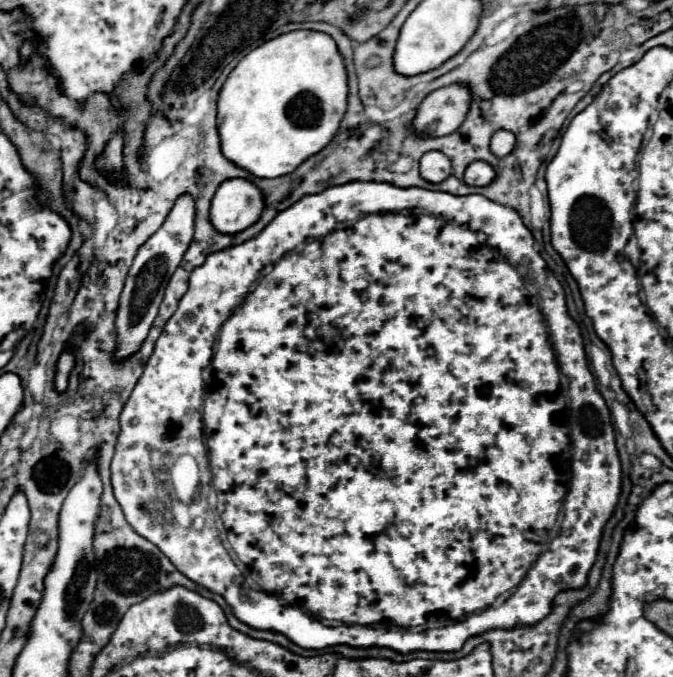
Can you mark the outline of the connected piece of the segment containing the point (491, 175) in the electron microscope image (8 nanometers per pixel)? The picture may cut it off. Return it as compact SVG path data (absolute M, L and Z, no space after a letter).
M471 162L463 180L469 186L489 186L495 180L495 168L487 162Z

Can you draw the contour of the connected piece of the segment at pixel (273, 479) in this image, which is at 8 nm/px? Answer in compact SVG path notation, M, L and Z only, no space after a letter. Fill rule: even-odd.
M349 182L349 184L341 184L341 186L331 186L331 188L327 188L327 190L323 190L323 192L321 192L321 194L311 194L311 196L303 196L303 198L301 198L301 200L299 200L299 202L295 202L295 204L293 204L293 206L291 206L291 208L287 208L287 210L283 210L283 212L279 212L279 214L277 214L277 216L275 216L275 218L273 218L273 220L271 220L271 222L269 222L269 224L267 224L267 226L265 226L265 228L263 228L263 230L261 230L261 232L259 232L259 234L257 234L257 236L255 236L255 238L251 238L251 240L247 240L247 242L243 242L243 244L237 244L237 246L229 246L229 248L225 248L225 250L219 250L219 252L213 252L213 254L209 254L209 256L207 256L207 260L205 260L205 262L203 262L203 264L201 264L201 266L197 266L197 268L195 268L195 270L193 270L193 272L191 272L191 278L189 278L189 288L187 288L187 292L185 292L185 294L183 294L183 298L181 298L181 300L179 300L179 306L177 306L177 310L175 310L175 314L173 314L173 316L171 316L171 318L169 318L169 322L167 322L167 324L165 324L165 328L163 328L163 332L161 332L161 336L159 336L159 340L157 340L157 342L155 342L155 350L153 350L153 354L151 354L151 358L149 358L149 360L147 360L147 364L145 364L145 372L143 372L143 376L141 376L141 378L139 378L139 382L137 382L137 386L135 386L135 390L133 390L133 394L131 394L131 398L129 398L129 400L127 400L127 404L125 404L125 408L123 408L123 412L121 412L121 434L119 434L119 440L117 440L117 448L115 448L115 456L113 456L113 462L111 462L111 482L113 482L113 490L115 490L115 498L117 498L117 502L119 502L119 506L121 506L121 510L123 510L123 514L125 514L125 520L127 520L127 522L129 522L129 524L131 524L131 526L133 526L133 530L135 530L135 532L137 532L137 534L141 534L141 536L143 536L143 538L147 538L147 540L149 540L149 542L153 542L153 544L155 544L155 546L157 546L157 548L159 548L159 550L161 550L161 552L163 552L163 554L165 554L165 556L167 556L167 558L169 558L169 560L171 560L171 564L173 564L173 566L175 566L175 568L177 568L177 570L179 570L179 572L181 572L181 574L185 574L185 576L187 576L187 578L189 578L189 580L193 580L193 582L197 582L197 584L199 584L199 586L203 586L203 588L207 588L207 590L209 590L209 592L213 592L213 594L221 594L221 596L223 596L223 598L225 598L225 602L227 602L227 604L229 604L229 606L231 606L231 610L233 610L233 614L235 614L235 616L237 616L237 618L239 618L239 620L241 620L241 622L245 622L245 624L247 624L247 626L251 626L251 628L257 628L257 630L273 630L273 632L281 632L281 634L283 634L283 636L287 636L287 638L289 638L289 640L291 640L291 642L295 642L295 644L297 644L297 646L301 646L301 648L307 648L307 650L323 650L323 648L325 648L325 646L337 646L337 644L345 644L345 646L351 646L351 648L371 648L371 646L379 646L379 648L391 648L391 650L395 650L395 652L399 652L399 654L409 654L409 652L415 652L415 650L425 650L425 652L457 652L457 650L461 650L461 648L463 648L463 644L465 644L465 642L467 642L467 638L471 638L471 636L475 636L475 634L485 634L485 632L491 632L491 630L511 630L511 628L517 628L517 626L533 626L533 624L537 624L537 622L541 622L541 620L543 620L543 618L545 618L545 616L549 616L549 612L551 612L551 610L553 610L553 602L555 602L555 596L557 596L557 594L559 594L559 592L563 592L563 590L579 590L579 588L581 588L581 586L585 586L585 582L587 582L587 574L589 574L589 568L591 568L591 566L593 566L593 564L595 564L595 558L597 558L597 550L599 550L599 544L601 544L601 536L603 536L603 528L605 528L605 524L607 524L607 520L609 520L609 518L611 518L611 516L613 516L613 512L615 512L615 506L617 506L617 502L619 502L619 496L621 496L621 462L619 462L619 454L617 454L617 448L615 448L615 430L613 430L613 424L611 424L611 416L609 416L609 408L607 408L607 404L605 404L605 400L603 400L603 398L601 398L601 394L599 394L599 392L597 392L597 386L595 386L595 378L593 378L593 374L591 374L591 370L589 370L589 362L587 362L587 354L585 354L585 344L583 344L583 336L581 336L581 330L579 330L579 326L577 326L577 322L575 322L575 320L573 320L573 318L571 318L571 316L569 316L569 312L567 312L567 306L565 306L565 294L563 294L563 288L561 288L561 284L559 284L559 280L557 280L557 278L555 278L555 276L553 276L553 272L551 272L551 270L549 270L549 268L547 268L547 264L545 264L545 260L543 260L543 258L541 258L541 256L539 256L539 252L537 252L537 250L533 250L533 234L531 234L531 232L529 232L529 228L527 228L527 226L525 226L525 224L523 224L523 220L521 220L521 216L519 216L519 214L517 214L517 212L515 212L515 210L511 210L511 208L507 208L507 206L501 206L501 204L497 204L497 202L491 202L491 200L489 200L489 198L485 198L485 196L481 196L481 194L471 194L471 196L451 196L451 194L447 194L447 192L433 192L433 190L425 190L425 188L397 188L397 186L393 186L393 184L385 184L385 182ZM431 214L443 214L443 216L447 216L447 218L449 218L449 220L437 220L437 218L435 218L435 216L431 216ZM345 220L351 220L351 222L355 222L355 220L359 220L359 222L355 222L355 224L353 224L353 226L351 226L351 228L343 228L343 230L335 230L335 226L337 226L337 224L339 224L339 222L345 222ZM307 238L321 238L321 240L313 240L313 242L309 242L309 244L307 244L307 246L305 246L305 248L303 248L303 250L301 250L301 252L291 252L291 254L289 254L289 250L293 250L293 248L295 248L295 246L297 246L297 244L301 244L301 242L305 242L305 240L307 240ZM265 264L275 264L275 266L273 266L273 270L271 270L271 272L269 272L269 274L267 274L267 276L263 276L263 278L261 278L261 280L259 280L259 284L257 284L257 286L255 286L255 290L253 290L253 292L251 292L251 294L249 294L249 290L251 290L251 284L253 284L253 282L255 282L255 280L257 280L257 276L259 276L259 272L261 272L261 268L263 268L263 266L265 266ZM523 278L525 278L525 280L527 280L527 282L533 282L533 284L537 284L537 288L539 288L539 294L541 294L541 298L543 298L543 314L541 314L541 310L539 310L539 304L537 304L537 300L535 300L535 298L533 298L533 296L531 296L531 294L529 294L529 288L527 288L527 282L525 282L525 280L523 280ZM543 316L545 316L545 320L547 320L547 324L549 324L549 329L548 329L548 333L549 333L549 334L550 334L550 335L549 335L549 336L550 336L550 339L549 339L549 340L550 340L550 342L547 342L547 332L545 332L545 322L543 322ZM303 326L307 326L307 330L311 330L311 338L315 338L315 342L311 342L311 346L303 346ZM559 368L561 368L561 370L563 370L563 372L565 372L565 374L567 374L567 378L569 378L569 406L571 406L571 440L569 440L569 422L567 422L567 406L565 406L565 396L563 396L563 394L561 394L561 398L559 398L559 384L561 384L561 374L559 374ZM255 378L261 378L261 380L263 380L263 386L259 386L259 384L257 384L257 386L255 386ZM218 382L221 382L221 388L219 388L219 390L217 390L217 392L215 392L215 394L217 394L217 396L207 396L207 398L205 398L205 406L203 406L203 404L204 404L204 394L205 394L205 393L206 393L206 389L209 389L209 387L210 387L210 386L211 386L211 385L213 385L213 387L216 387L216 388L218 388L218 387L219 387L219 386L217 386L217 383L218 383ZM571 446L573 446L573 476L571 476L571 484L569 484L569 474L567 474L567 454L569 454L569 460L571 460ZM182 453L192 453L192 454L194 454L194 457L196 457L196 458L197 458L197 460L198 460L198 461L201 461L201 460L203 460L203 459L205 459L205 460L206 460L206 461L207 461L207 465L206 465L206 466L199 466L199 470L200 470L200 482L199 482L199 485L198 485L198 491L197 491L197 494L196 494L196 495L195 495L195 497L194 497L194 498L193 498L193 499L192 499L192 500L191 500L191 502L189 502L189 503L184 503L184 502L180 502L180 501L178 501L178 499L177 499L177 498L176 498L176 497L175 497L175 496L174 496L174 495L172 495L172 494L171 494L171 495L170 495L170 494L168 494L168 493L167 493L167 491L166 491L166 487L163 487L163 485L164 485L164 482L163 482L163 481L162 481L162 480L161 480L161 474L160 474L160 472L161 472L161 473L162 473L162 472L163 472L163 471L165 471L165 472L166 472L166 471L167 471L167 469L165 469L165 468L167 468L167 466L173 466L173 464L174 464L174 463L175 463L175 460L176 460L176 456L181 456L181 454L182 454ZM561 506L563 506L563 522L561 522L561 532L559 532L559 536L557 536L557 538L555 538L555 540L553 540L553 542L551 542L551 544L549 544L549 548L547 548L547 550L545 550L545 552L543 552L543 546L545 546L545 544L547 544L547 540L549 540L549 532L551 532L551 528L553 528L553 526L555 526L555 522L557 522L557 516L559 516L559 512L561 512ZM248 574L251 574L251 578L253 578L253 580L255 580L255 582L257 582L257 584L259 584L259 586L261 586L261 590L267 590L267 592L269 592L269 594L267 594L267 592L261 592L261 590L249 590L249 588L247 588L247 580L245 580L245 577L246 577L246 576L247 576L247 575L248 575ZM515 586L517 586L517 590L515 590L515 594L513 594L513 596L511 596L511 598L509 598L509 600L507 600L507 602L503 602L503 604L501 604L501 606L499 606L499 608L495 608L495 610L485 610L485 608L487 608L487 606L491 606L491 604L493 604L493 600L497 600L497 598L499 598L499 596L501 596L501 594L505 594L505 592L507 592L507 590L509 590L509 588L515 588ZM317 619L319 619L319 620L321 620L321 622L343 622L343 624L341 624L341 626L335 626L335 628L329 628L329 626L325 626L325 624L321 624L321 622L319 622L319 620L317 620ZM421 624L437 624L437 626L439 626L439 624L448 624L448 625L445 625L445 626L441 626L441 627L437 627L437 628L432 628L432 629L429 629L429 628L427 628L427 626L425 626L425 625L421 625Z

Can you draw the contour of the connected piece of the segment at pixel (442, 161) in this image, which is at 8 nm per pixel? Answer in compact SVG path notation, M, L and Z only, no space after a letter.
M425 152L421 156L421 176L427 180L427 182L433 182L433 184L439 184L443 182L445 178L449 178L453 174L453 168L451 168L451 160L443 154L443 152Z

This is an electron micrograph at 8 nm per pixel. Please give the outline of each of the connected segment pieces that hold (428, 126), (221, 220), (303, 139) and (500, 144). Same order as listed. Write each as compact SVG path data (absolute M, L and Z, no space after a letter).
M451 84L431 92L419 106L413 128L423 136L445 136L455 132L471 108L471 90Z
M225 180L211 202L211 222L223 234L237 234L259 220L263 206L263 192L253 182Z
M295 30L295 32L287 32L287 34L281 34L261 46L257 46L255 50L251 50L235 68L233 72L229 74L227 82L223 84L221 88L221 94L219 94L219 100L217 100L217 108L219 108L219 114L217 114L217 126L219 126L219 136L221 136L221 150L223 154L237 166L245 168L247 172L251 172L253 176L259 176L259 178L277 178L277 176L283 176L283 174L291 174L299 164L303 164L307 158L311 158L313 154L317 154L319 150L323 150L331 138L337 134L339 130L339 122L347 110L347 92L349 92L349 86L347 86L347 70L343 66L343 58L335 46L335 40L329 36L329 34L319 34L319 32L313 32L313 30Z
M499 130L493 134L491 138L491 152L499 158L511 154L511 150L515 148L515 134L507 132L507 130Z

